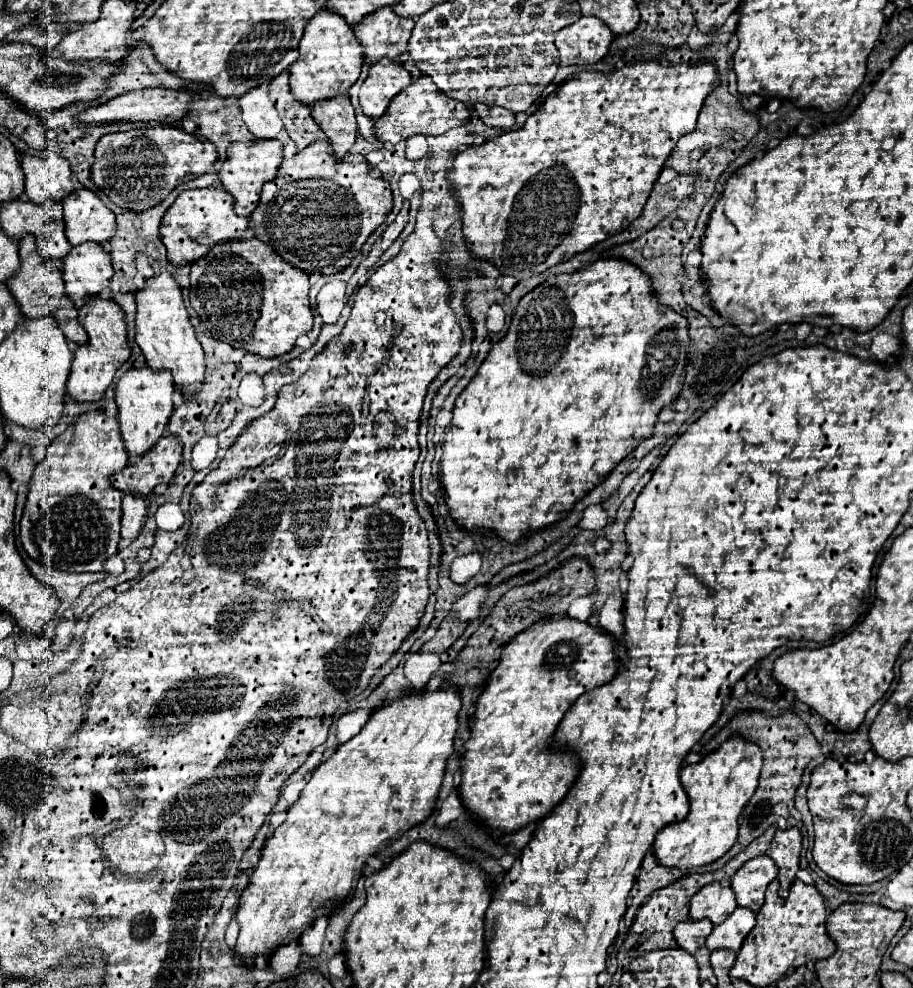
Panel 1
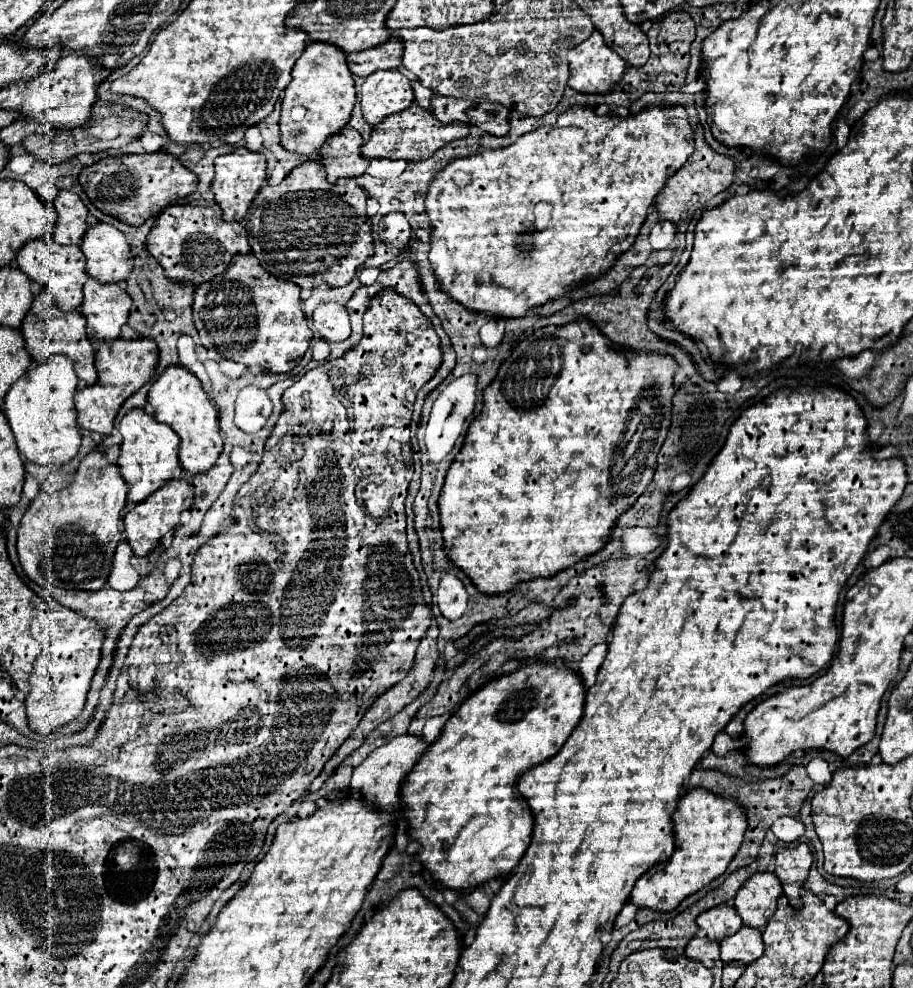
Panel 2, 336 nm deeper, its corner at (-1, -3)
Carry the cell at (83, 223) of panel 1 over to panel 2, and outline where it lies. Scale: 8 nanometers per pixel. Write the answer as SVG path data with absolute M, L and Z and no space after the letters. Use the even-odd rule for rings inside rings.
M111 224L91 226L83 236L81 250L87 258L89 276L103 284L123 282L133 270L131 248L123 232Z

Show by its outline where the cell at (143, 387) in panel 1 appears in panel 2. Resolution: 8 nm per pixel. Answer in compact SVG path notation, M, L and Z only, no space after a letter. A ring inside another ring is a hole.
M135 408L131 410L123 420L121 420L121 456L119 456L119 468L121 476L129 486L127 498L133 504L143 502L147 496L151 496L155 490L159 490L163 484L173 480L175 470L179 468L177 460L177 448L179 448L179 438L171 430L171 426L157 422L153 416L149 416L145 410Z

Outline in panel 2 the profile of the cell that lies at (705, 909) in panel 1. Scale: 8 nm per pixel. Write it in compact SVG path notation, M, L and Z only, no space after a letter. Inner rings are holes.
M719 904L697 916L697 926L705 932L709 940L721 942L727 936L733 936L741 926L741 918L729 904Z

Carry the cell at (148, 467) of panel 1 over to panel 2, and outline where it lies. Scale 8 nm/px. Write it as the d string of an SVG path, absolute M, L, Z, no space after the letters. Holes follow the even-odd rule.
M171 480L169 484L165 484L163 488L153 492L153 496L149 496L149 500L137 504L123 518L127 542L133 548L133 552L137 556L149 556L159 546L161 538L181 524L181 518L179 518L181 512L189 510L191 506L193 506L193 488L181 480Z

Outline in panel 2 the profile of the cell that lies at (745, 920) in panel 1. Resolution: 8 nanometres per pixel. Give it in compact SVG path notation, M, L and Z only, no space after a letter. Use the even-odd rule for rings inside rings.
M741 926L741 930L725 940L721 940L721 960L729 962L743 962L751 964L763 954L763 940L761 930Z

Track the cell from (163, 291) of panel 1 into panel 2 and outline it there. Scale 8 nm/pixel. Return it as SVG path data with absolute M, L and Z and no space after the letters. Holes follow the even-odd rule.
M169 366L157 382L151 386L147 402L155 410L155 418L163 424L169 424L179 436L179 462L181 468L189 474L201 474L213 468L215 460L223 452L223 436L219 430L217 412L207 400L207 394L201 388L201 380L193 376L183 366Z

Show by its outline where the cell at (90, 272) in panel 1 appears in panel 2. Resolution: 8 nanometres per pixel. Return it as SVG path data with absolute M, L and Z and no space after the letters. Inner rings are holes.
M89 278L83 288L83 304L79 312L87 320L87 336L91 342L121 338L121 326L129 318L131 298L121 284L101 284Z

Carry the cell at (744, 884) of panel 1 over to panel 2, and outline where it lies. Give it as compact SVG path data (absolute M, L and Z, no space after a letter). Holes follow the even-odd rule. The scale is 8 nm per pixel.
M757 872L739 888L733 906L745 926L761 930L769 922L769 916L773 916L781 894L783 886L775 874Z

